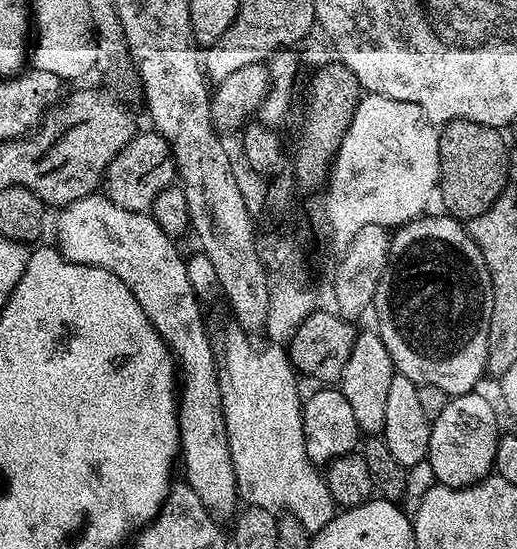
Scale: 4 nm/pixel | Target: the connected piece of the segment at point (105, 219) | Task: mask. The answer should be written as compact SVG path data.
M91 195L78 199L64 208L59 210L60 218L56 221L56 241L55 248L59 249L60 254L68 261L73 261L79 265L89 265L90 267L98 267L110 271L114 275L118 275L118 279L122 279L122 283L126 283L126 287L130 287L130 291L134 295L134 299L138 299L138 303L142 307L142 311L146 311L146 315L150 319L152 326L158 331L158 335L168 345L173 358L178 366L178 412L180 415L180 451L179 456L184 461L184 477L183 480L194 491L194 495L198 495L198 499L202 499L204 506L208 508L208 512L217 519L231 518L238 509L238 496L236 491L234 463L231 462L230 443L228 442L226 419L223 417L222 392L219 391L219 371L218 371L218 353L213 347L212 341L208 338L208 329L204 326L204 313L200 310L201 298L191 285L189 276L187 275L187 260L185 254L180 254L176 250L177 242L166 235L166 231L162 231L162 227L158 227L158 223L148 213L139 213L138 211L126 211L126 207L118 207L107 195Z

